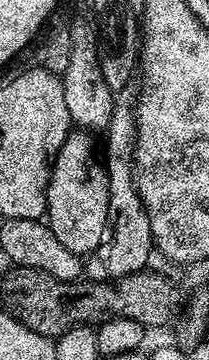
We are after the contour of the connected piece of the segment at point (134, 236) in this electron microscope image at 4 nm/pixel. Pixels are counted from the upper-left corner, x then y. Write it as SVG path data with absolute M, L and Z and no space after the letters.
M123 101L116 102L115 108L113 109L113 117L109 125L105 128L105 136L107 135L107 155L105 151L105 166L107 169L107 180L109 181L109 217L107 218L107 233L103 236L102 241L97 245L97 249L92 251L90 255L86 256L85 259L85 275L86 278L95 280L96 283L110 283L113 279L120 279L121 277L125 277L126 275L132 275L133 273L137 273L138 271L144 270L148 266L147 263L151 259L151 255L153 256L153 244L151 242L151 230L149 229L149 213L145 209L145 205L141 201L141 197L139 196L139 190L137 189L137 185L135 184L135 136L137 134L137 124L135 121L135 113L136 108L134 106L131 107L127 103L123 103Z

